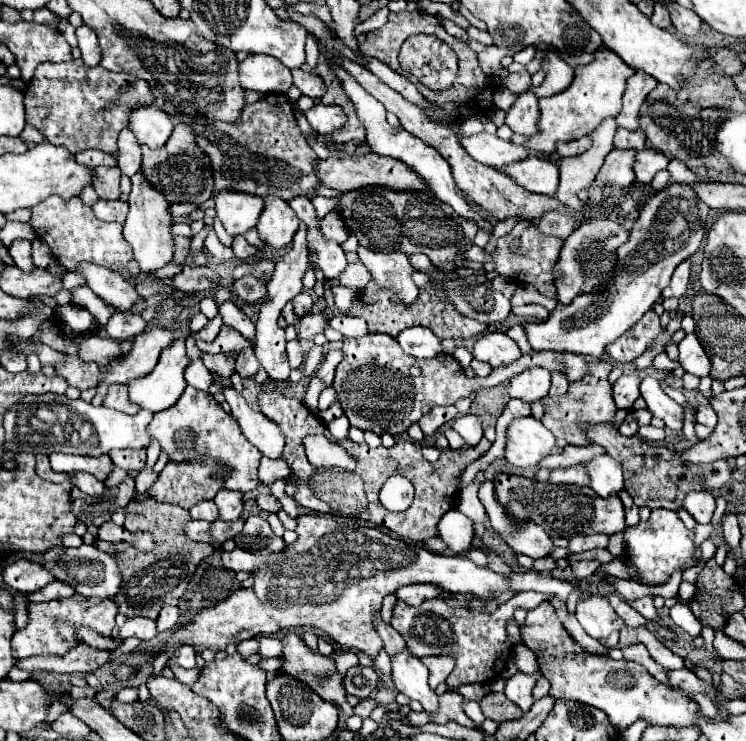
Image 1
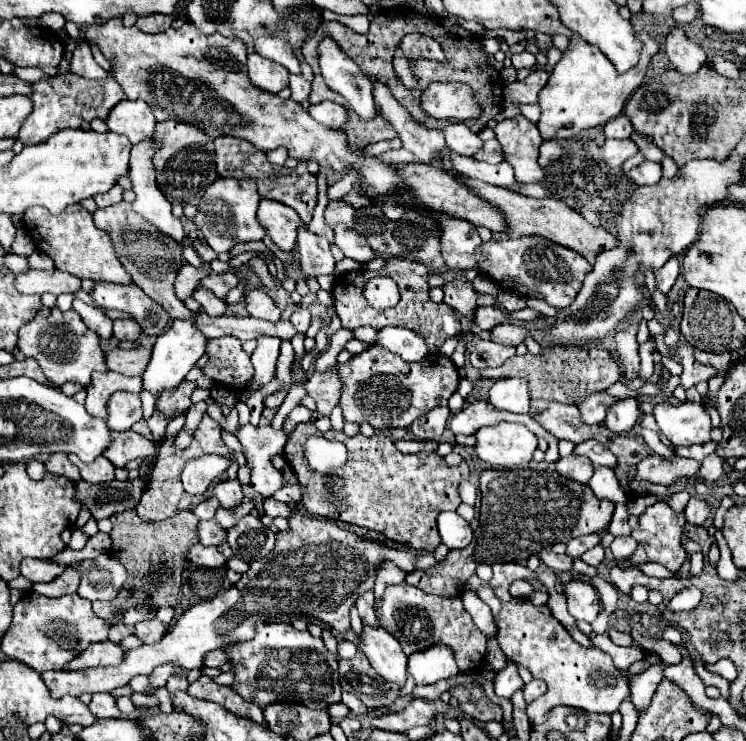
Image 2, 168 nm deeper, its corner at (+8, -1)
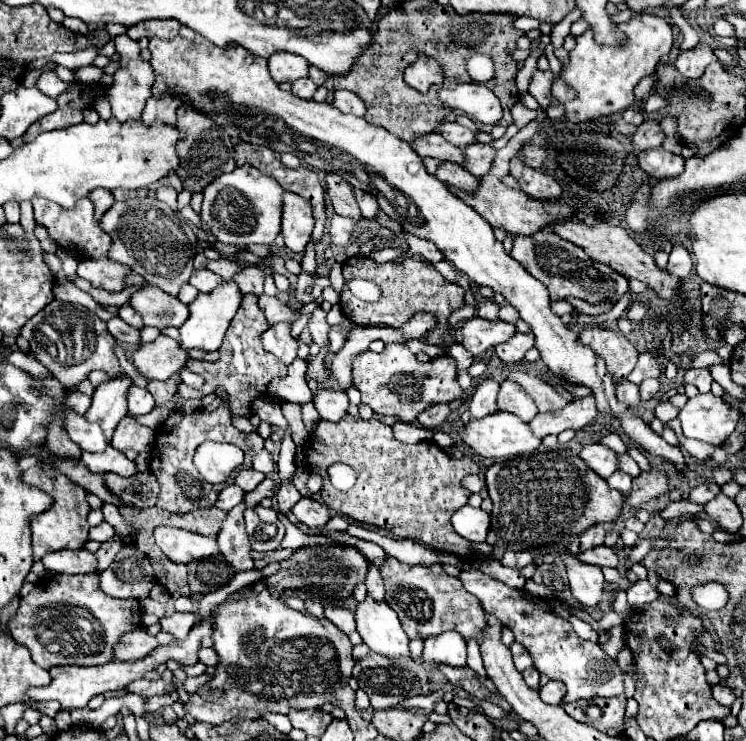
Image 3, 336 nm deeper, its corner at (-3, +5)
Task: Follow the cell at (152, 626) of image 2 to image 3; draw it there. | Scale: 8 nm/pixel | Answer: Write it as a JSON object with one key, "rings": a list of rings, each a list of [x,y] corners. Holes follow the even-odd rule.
{"rings":[[[173,613],[171,617],[159,619],[161,631],[167,631],[167,633],[175,635],[177,639],[187,637],[187,633],[191,631],[193,623],[195,623],[195,615],[193,613]]]}

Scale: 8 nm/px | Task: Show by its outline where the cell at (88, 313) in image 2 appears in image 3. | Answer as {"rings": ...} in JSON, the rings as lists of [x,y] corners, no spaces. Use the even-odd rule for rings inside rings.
{"rings":[[[113,317],[107,321],[107,329],[109,333],[115,337],[115,341],[119,343],[127,343],[127,345],[139,345],[139,331],[131,329],[127,323],[123,323],[119,317]]]}

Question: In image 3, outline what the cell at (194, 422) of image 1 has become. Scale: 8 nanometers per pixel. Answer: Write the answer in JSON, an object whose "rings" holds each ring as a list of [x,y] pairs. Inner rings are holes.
{"rings":[[[183,369],[183,371],[181,371],[181,379],[183,379],[185,385],[189,385],[189,387],[193,387],[193,389],[201,389],[203,383],[205,383],[205,379],[203,379],[201,375],[197,375],[197,373],[189,371],[189,369]]]}

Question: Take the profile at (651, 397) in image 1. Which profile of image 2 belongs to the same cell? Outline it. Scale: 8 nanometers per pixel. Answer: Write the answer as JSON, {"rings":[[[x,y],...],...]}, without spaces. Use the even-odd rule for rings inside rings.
{"rings":[[[686,401],[682,405],[656,403],[654,417],[660,431],[676,447],[702,445],[710,441],[712,423],[702,403],[692,403],[692,401]]]}

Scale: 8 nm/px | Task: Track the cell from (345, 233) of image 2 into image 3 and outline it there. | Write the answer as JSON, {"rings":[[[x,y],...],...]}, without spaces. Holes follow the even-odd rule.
{"rings":[[[329,173],[325,177],[325,183],[327,183],[327,191],[329,191],[331,203],[335,207],[335,213],[353,219],[353,223],[355,223],[353,233],[359,235],[363,231],[363,215],[361,215],[361,211],[357,207],[351,185],[347,185],[347,181],[343,181],[339,175],[333,175],[333,173]]]}

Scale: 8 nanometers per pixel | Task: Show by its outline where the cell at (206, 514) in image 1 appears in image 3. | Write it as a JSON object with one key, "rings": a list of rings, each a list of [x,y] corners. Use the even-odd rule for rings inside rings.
{"rings":[[[229,485],[225,487],[219,497],[217,497],[217,503],[215,507],[221,509],[221,511],[231,511],[235,505],[239,505],[243,501],[243,491],[237,487],[237,485]]]}

